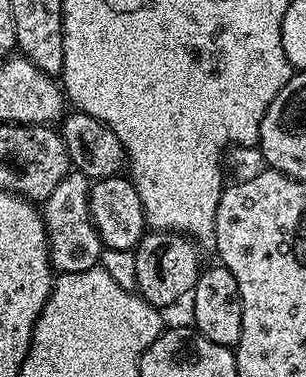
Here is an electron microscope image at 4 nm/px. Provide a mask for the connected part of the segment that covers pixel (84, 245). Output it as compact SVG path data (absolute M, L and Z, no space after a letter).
M72 168L65 180L53 188L47 201L42 203L41 213L47 229L47 253L51 255L52 267L59 274L85 272L100 265L105 247L89 212L91 184L92 179Z

